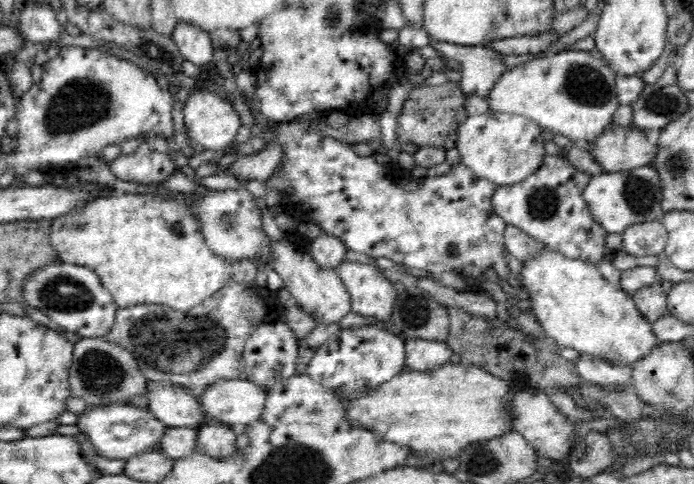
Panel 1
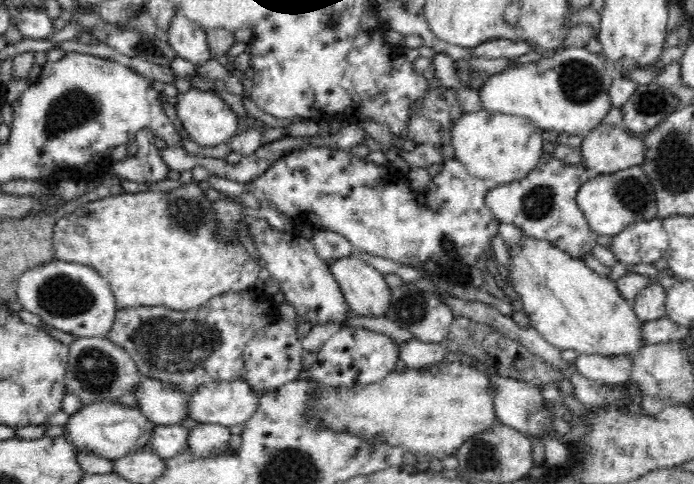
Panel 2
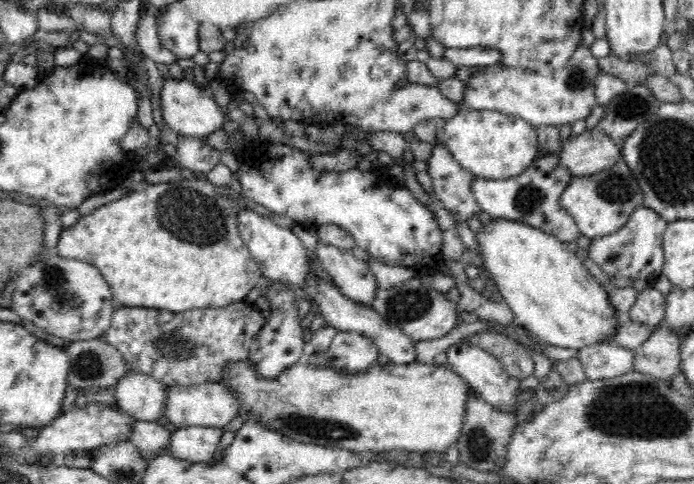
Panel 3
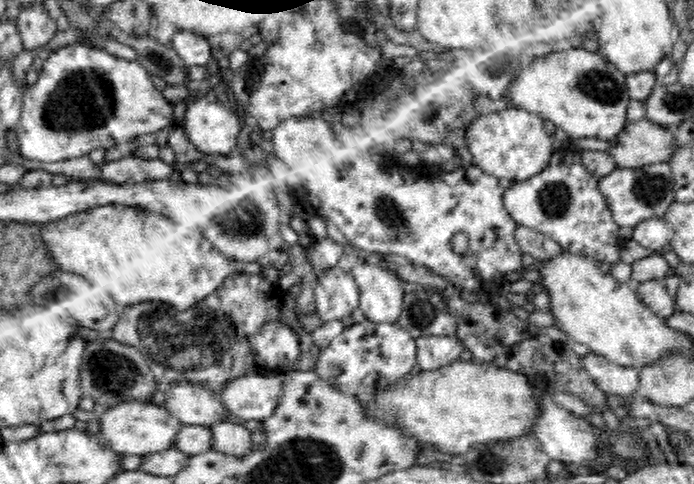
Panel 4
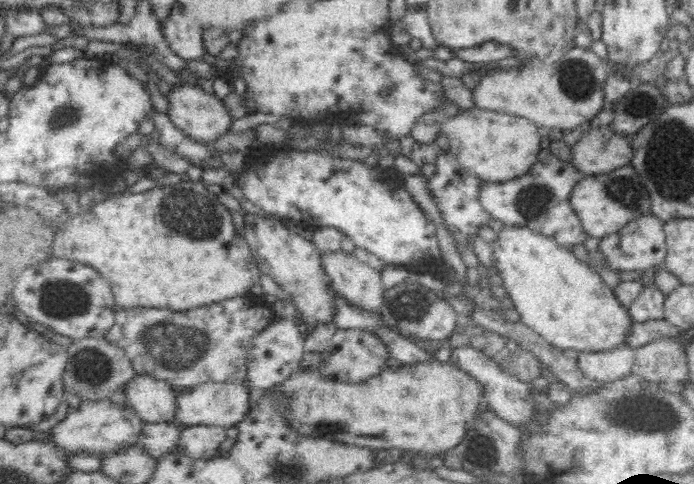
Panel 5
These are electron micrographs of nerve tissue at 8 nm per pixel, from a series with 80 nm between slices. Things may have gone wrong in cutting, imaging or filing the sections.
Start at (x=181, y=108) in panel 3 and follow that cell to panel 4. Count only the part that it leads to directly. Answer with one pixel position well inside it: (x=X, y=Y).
(x=212, y=127)

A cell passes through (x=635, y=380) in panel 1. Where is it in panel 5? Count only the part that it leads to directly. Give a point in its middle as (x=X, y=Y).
(x=662, y=361)

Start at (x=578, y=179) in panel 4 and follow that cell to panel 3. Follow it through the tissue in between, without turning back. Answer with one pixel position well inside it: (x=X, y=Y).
(x=534, y=198)

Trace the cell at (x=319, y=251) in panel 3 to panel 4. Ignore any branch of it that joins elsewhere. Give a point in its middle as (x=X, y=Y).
(x=382, y=296)

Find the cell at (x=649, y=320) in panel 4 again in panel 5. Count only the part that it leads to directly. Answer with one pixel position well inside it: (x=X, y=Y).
(x=563, y=300)

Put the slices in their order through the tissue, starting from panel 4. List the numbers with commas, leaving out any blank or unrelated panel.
4, 1, 2, 5, 3

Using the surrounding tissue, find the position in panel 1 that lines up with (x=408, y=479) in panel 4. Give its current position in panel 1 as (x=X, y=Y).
(x=402, y=482)

